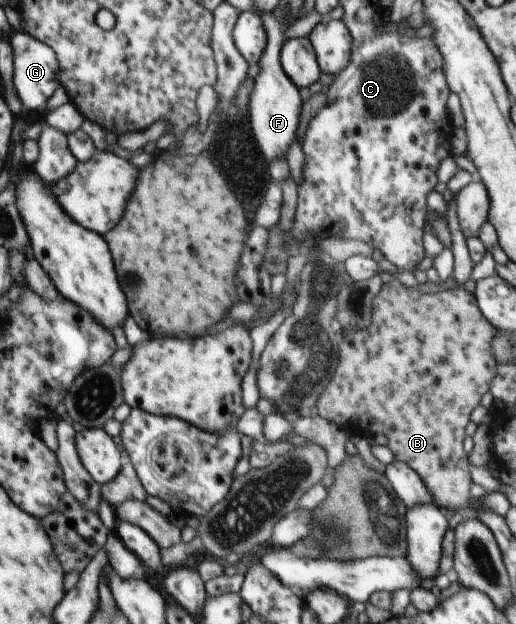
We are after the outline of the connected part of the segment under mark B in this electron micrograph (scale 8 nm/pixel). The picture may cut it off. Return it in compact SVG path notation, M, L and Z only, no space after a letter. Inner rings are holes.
M397 278L384 283L373 298L372 322L369 327L349 330L342 335L341 344L339 345L339 363L329 383L318 397L318 414L335 425L341 425L341 427L347 427L349 423L357 425L357 417L359 417L361 429L363 429L363 423L367 423L363 431L375 433L375 436L383 433L387 437L386 446L392 451L394 459L406 463L419 474L429 493L433 496L434 503L437 503L441 510L462 508L471 499L469 490L472 484L468 453L463 450L463 440L466 437L465 427L470 421L471 412L480 404L481 397L490 390L492 381L497 375L498 363L492 352L492 341L498 332L496 327L493 327L481 313L475 295L466 291L463 287L427 294L420 292L417 288L405 286Z

